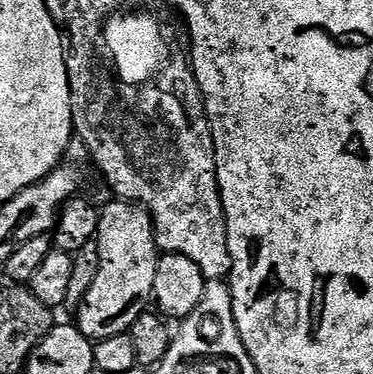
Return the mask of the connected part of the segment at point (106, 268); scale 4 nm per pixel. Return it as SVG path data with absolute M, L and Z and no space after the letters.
M111 200L105 208L100 209L97 241L101 252L101 268L97 268L97 280L93 280L93 288L85 292L85 300L77 311L79 331L92 344L109 340L109 336L128 333L137 316L148 313L153 302L153 280L157 277L157 264L161 253L155 244L155 225L152 223L151 214L146 207L134 202Z

